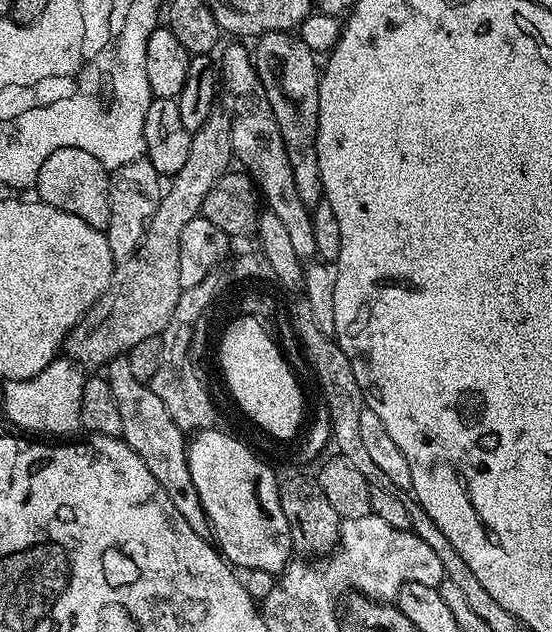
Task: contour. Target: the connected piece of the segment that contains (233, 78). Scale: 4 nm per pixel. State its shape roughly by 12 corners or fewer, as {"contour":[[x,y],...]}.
{"contour":[[224,46],[231,150],[297,257],[316,258],[281,125],[250,50]]}

